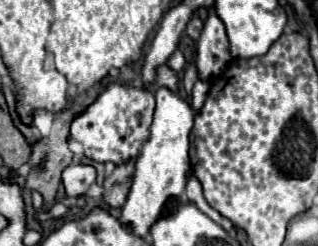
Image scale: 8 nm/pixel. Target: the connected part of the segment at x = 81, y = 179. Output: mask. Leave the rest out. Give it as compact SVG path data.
M69 165L63 171L63 185L67 197L81 197L95 183L95 169L91 165Z

